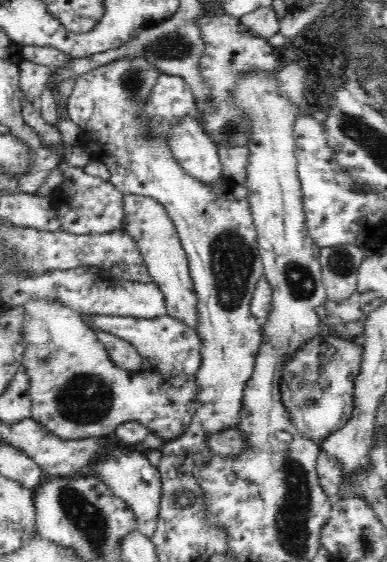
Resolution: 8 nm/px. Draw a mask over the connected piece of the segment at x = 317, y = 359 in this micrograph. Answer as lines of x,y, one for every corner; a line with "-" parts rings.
318,334
284,360
280,396
288,418
302,436
321,440
340,430
354,408
355,380
361,369
363,346
330,334

